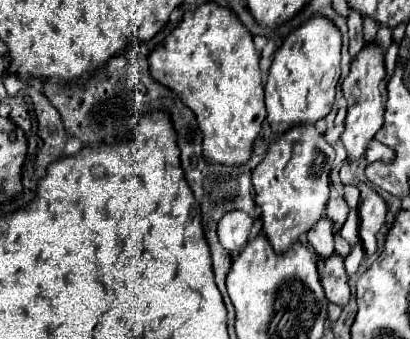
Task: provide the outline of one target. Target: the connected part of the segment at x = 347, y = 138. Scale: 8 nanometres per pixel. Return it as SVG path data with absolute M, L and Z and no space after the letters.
M377 42L365 44L363 50L355 56L349 76L341 84L343 96L349 104L349 112L347 112L347 120L345 120L345 132L341 134L341 140L343 140L343 144L347 148L347 154L349 154L349 160L357 160L365 154L365 148L367 148L369 140L375 136L377 128L381 128L381 124L383 124L381 82L385 80L385 76L387 76L387 72L385 72L385 52L383 52L383 48Z

